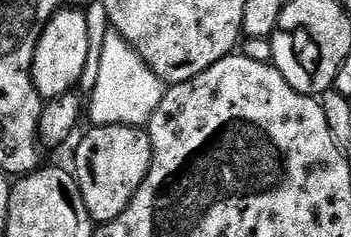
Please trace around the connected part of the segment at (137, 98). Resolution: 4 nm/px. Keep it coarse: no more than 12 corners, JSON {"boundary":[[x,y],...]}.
{"boundary":[[126,38],[98,44],[96,126],[147,125],[166,85]]}

